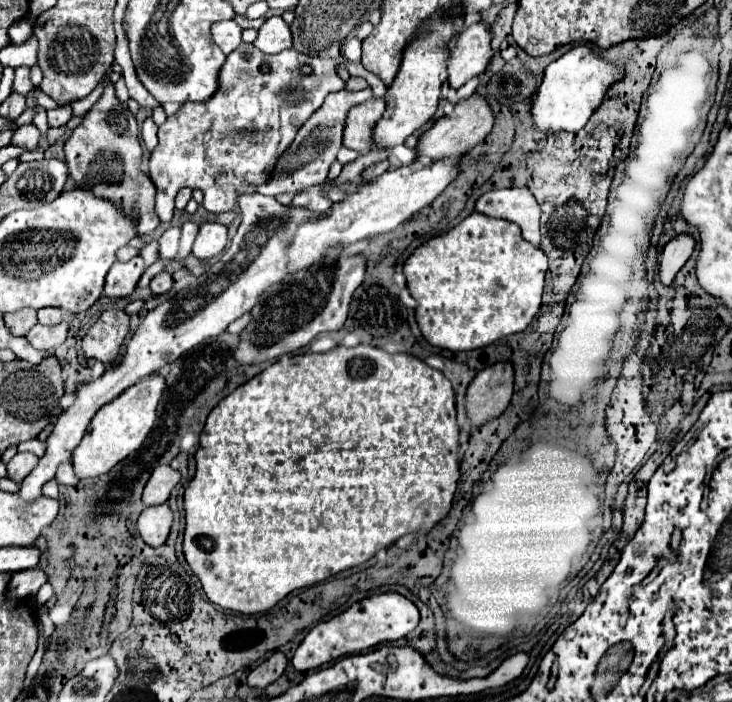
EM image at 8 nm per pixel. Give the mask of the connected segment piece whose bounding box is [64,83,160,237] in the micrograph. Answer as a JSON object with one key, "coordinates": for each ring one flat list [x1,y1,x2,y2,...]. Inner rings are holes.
{"coordinates":[[108,83,104,87,102,97,94,103,94,107,86,113,82,123,72,131,70,139,64,145,68,173,76,181,78,187,94,189,96,195,106,197,110,201,118,201,122,205,136,205,140,209,138,233,140,237,150,235,160,219,154,211,154,183,140,169,142,161,142,145,140,145,140,129,136,117,130,113,126,103,116,99,114,85],[110,125,116,125,116,133]]}

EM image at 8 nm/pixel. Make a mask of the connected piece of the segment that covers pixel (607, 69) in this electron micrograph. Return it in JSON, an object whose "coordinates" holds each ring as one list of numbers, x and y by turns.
{"coordinates":[[588,45,572,47,560,59,550,63,544,71,544,81,536,91,536,99,532,101,532,121,534,121,534,125,538,129,550,129,550,131,580,131,588,123,590,115,602,105,608,89,614,83,622,81,624,75,626,75,626,65,624,63,620,63,620,61,610,63,610,61,602,59,600,55,596,55,592,51,592,47,588,47]]}

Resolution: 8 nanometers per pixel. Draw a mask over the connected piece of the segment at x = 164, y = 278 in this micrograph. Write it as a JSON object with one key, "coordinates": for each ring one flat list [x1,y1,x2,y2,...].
{"coordinates":[[162,271,162,273,158,273,152,281,150,281,150,289,152,289,152,293,154,295,162,295,162,293,168,293,170,291,170,287,172,287,172,275,168,273,168,271]]}

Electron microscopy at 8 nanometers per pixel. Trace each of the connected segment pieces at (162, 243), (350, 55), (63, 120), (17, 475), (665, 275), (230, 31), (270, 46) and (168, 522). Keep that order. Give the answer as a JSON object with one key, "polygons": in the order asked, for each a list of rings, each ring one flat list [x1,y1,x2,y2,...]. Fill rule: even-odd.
{"polygons":[[[170,225,158,239,158,255,164,259,172,259,174,253,178,253,178,241,180,241,180,227]],[[348,37,342,45,342,55,350,61,360,61,360,39]],[[68,105,50,109,48,111,48,127,62,127,70,121,70,117,72,117,72,109]],[[16,453,8,461,8,475,16,483,22,483,24,477,28,477,36,465,38,465,38,457,34,453]],[[678,235,664,247,660,255,660,269,658,269,662,285,670,287,674,283,676,273,688,261,692,251,694,251,694,239,690,235]],[[220,21,212,29,214,43,228,55,242,43,242,27,236,21]],[[270,17,258,31,254,45,264,53,280,53,292,49,292,33,282,17]],[[168,505,158,507,146,507,138,519,138,531,144,543,150,547,160,547,166,543,170,529,172,529,174,515]]]}

